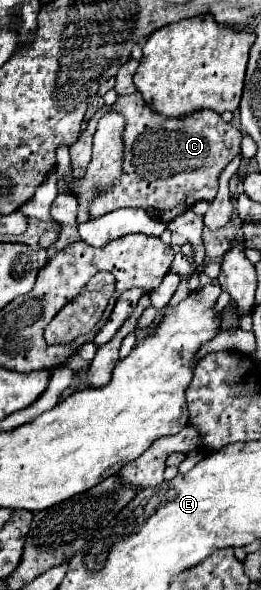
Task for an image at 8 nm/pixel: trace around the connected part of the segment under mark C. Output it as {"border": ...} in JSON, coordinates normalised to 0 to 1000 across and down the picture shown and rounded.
{"border":[[[517,156],[502,163],[456,163],[433,180],[395,180],[364,190],[333,220],[310,224],[303,237],[264,251],[287,302],[326,298],[372,207],[410,190],[471,193],[471,244],[494,244],[494,285],[471,288],[456,308],[433,315],[433,356],[479,349],[548,353],[579,369],[640,380],[739,346],[770,339],[808,342],[839,319],[839,295],[923,258],[923,224],[893,210],[854,207],[831,190],[770,186],[701,200],[632,200],[594,193],[548,173],[540,159]]]}

